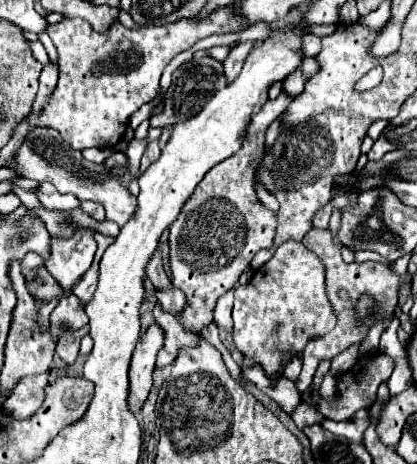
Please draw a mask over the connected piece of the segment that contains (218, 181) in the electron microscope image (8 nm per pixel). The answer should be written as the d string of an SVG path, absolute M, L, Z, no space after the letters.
M282 92L276 100L268 100L264 104L260 114L252 118L252 126L242 148L204 176L204 182L200 182L196 194L192 194L192 198L184 204L180 218L176 218L170 228L172 284L188 298L188 306L180 318L184 330L204 330L212 322L216 300L238 284L238 278L250 266L256 252L274 244L278 216L256 196L256 170L268 150L264 144L266 130L280 114L286 112L290 102L292 98Z

